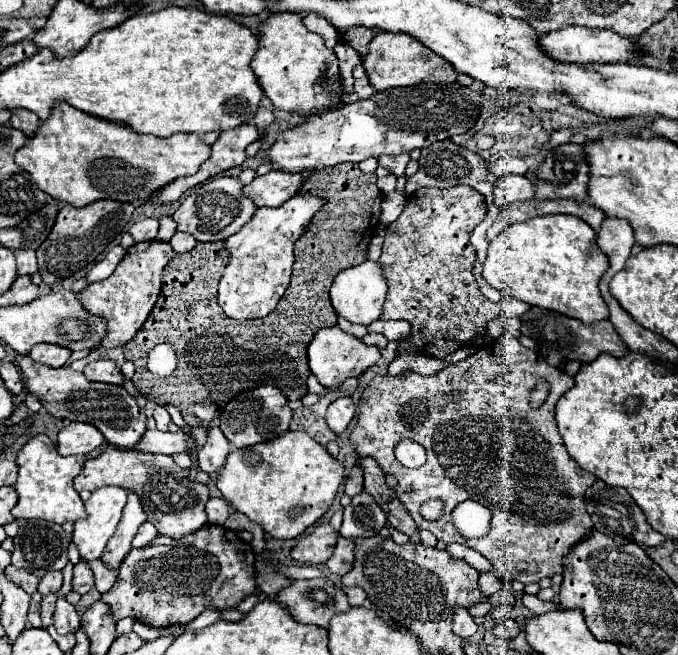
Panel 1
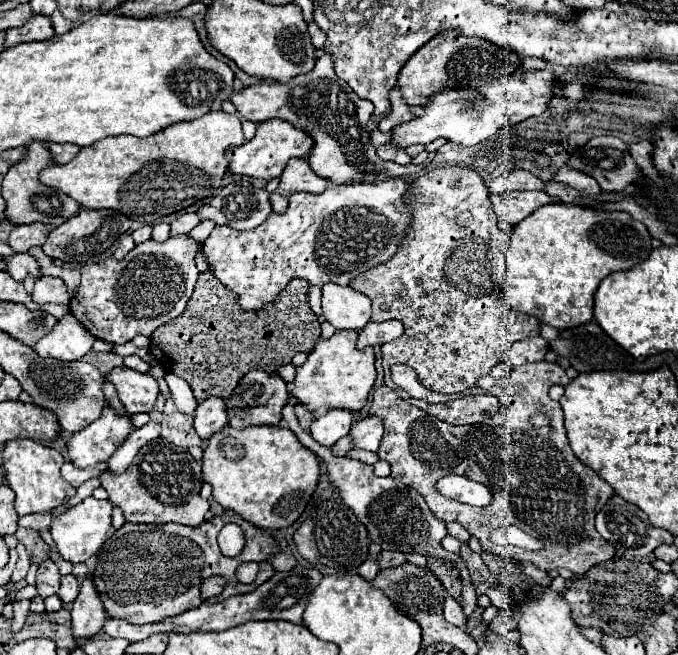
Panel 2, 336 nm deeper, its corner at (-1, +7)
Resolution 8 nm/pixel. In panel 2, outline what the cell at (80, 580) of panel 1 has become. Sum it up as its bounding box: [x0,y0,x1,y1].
[58,574,80,604]

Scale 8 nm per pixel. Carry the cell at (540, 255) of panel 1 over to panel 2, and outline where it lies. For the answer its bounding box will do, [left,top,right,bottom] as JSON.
[502,204,652,328]

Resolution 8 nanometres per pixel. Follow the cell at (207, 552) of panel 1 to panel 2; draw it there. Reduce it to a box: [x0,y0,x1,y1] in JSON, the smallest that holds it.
[94,512,278,624]

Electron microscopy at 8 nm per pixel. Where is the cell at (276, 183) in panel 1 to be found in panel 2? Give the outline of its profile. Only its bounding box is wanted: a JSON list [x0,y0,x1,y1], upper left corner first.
[270,158,328,212]

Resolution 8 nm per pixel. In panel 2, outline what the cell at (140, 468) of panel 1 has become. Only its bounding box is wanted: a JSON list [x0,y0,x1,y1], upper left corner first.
[100,440,208,526]

